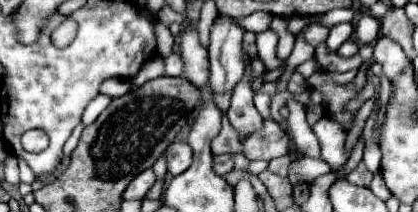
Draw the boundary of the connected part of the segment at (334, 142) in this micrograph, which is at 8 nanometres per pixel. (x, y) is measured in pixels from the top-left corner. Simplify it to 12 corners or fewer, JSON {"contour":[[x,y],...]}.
{"contour":[[329,119],[313,125],[321,159],[331,169],[347,161],[345,131]]}

